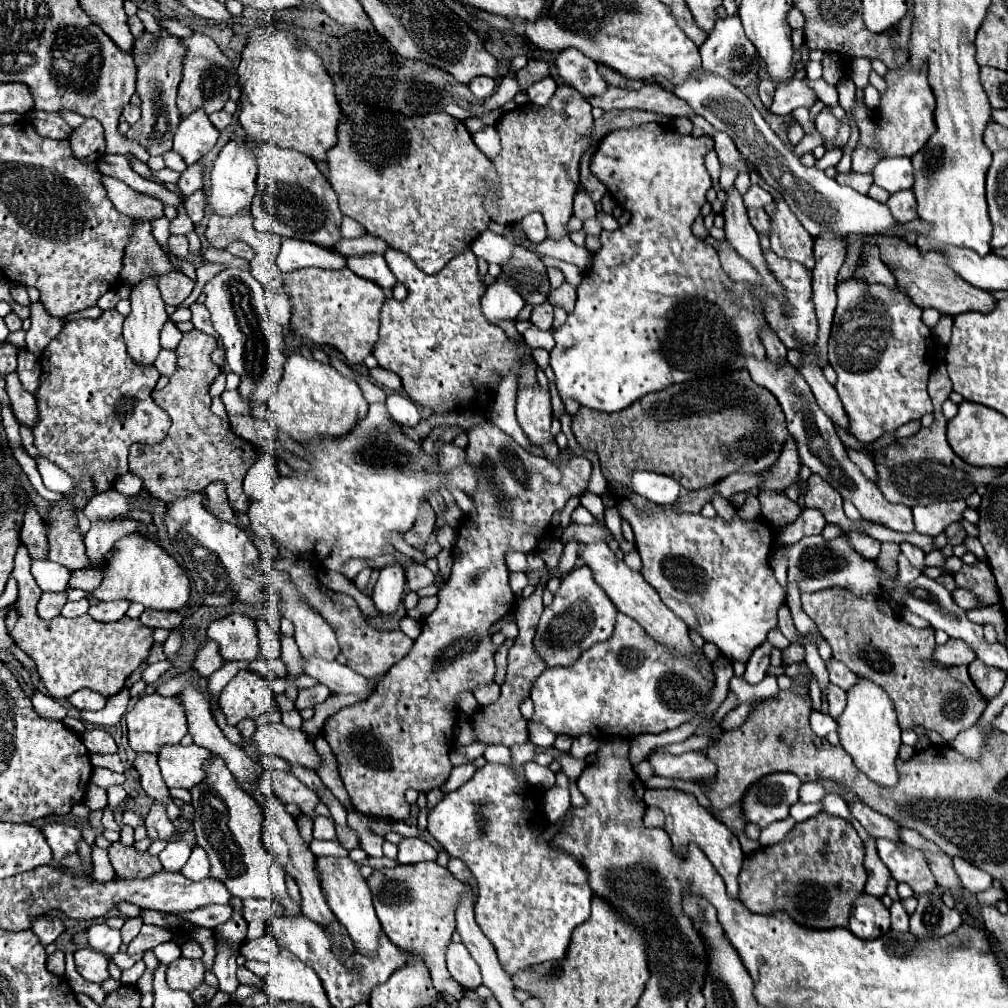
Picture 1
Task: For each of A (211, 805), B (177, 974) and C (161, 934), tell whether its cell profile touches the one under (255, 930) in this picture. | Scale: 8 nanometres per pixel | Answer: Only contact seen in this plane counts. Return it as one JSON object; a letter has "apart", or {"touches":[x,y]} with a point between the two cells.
{"A":{"touches":[266,898]},"B":"apart","C":"apart"}

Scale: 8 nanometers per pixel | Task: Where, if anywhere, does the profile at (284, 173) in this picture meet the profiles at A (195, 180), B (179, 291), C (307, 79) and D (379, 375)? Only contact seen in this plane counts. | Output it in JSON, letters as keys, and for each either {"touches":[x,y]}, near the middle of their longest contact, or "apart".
{"A":"apart","B":"apart","C":{"touches":[293,150]},"D":"apart"}

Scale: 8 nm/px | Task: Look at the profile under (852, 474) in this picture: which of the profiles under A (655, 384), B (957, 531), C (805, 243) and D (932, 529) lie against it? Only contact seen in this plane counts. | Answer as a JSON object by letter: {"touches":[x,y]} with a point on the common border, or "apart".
{"A":{"touches":[754,355]},"B":"apart","C":"apart","D":{"touches":[913,520]}}

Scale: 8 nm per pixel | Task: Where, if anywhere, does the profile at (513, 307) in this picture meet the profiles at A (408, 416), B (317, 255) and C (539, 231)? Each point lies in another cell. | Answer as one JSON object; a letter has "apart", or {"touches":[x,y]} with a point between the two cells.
{"A":"apart","B":"apart","C":"apart"}

